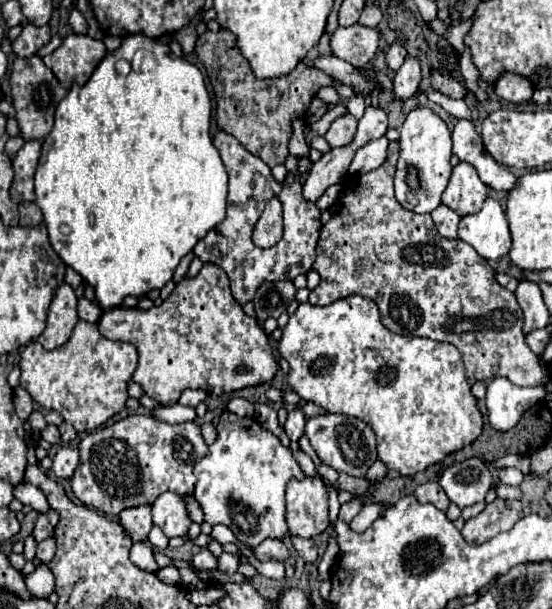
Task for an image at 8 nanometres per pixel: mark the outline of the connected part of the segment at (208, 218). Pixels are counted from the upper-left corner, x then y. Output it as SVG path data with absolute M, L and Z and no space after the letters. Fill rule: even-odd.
M134 34L134 36L124 38L124 44L116 52L108 54L102 60L102 64L98 64L94 74L90 76L90 80L84 86L72 86L68 96L58 104L54 128L48 134L48 140L44 138L44 144L42 144L42 156L40 156L38 170L34 174L34 182L36 182L36 204L42 210L44 224L48 228L50 242L52 242L54 250L70 268L74 268L86 280L86 284L90 284L94 288L96 298L104 310L120 306L120 302L126 296L142 296L154 288L158 288L158 290L164 288L164 284L168 280L172 280L172 274L174 274L176 266L180 264L180 260L188 252L192 252L192 248L196 246L196 238L198 240L204 238L208 234L208 230L212 230L216 224L220 224L226 216L228 176L226 176L226 168L220 160L220 154L214 148L212 138L210 138L210 96L206 90L202 72L194 64L186 62L184 58L172 56L168 46L156 44L154 40L150 40L142 34ZM140 48L152 48L152 54L156 60L151 57L145 58L140 74L133 70L128 76L116 74L116 70L114 70L116 60L124 58L130 62L134 52Z

